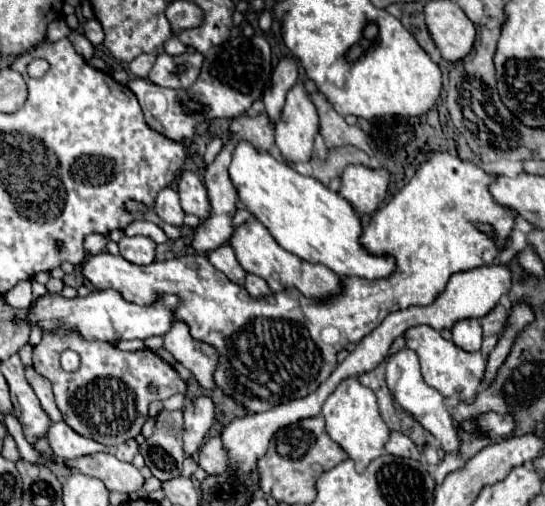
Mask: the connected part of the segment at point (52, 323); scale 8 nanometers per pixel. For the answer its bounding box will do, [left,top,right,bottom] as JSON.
[25,291,179,343]

